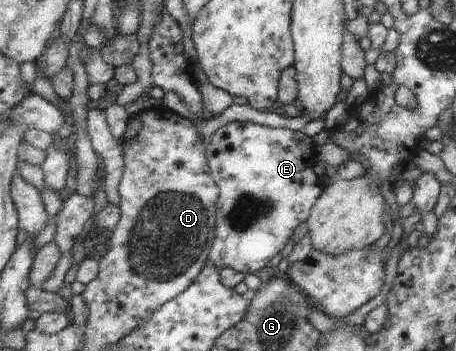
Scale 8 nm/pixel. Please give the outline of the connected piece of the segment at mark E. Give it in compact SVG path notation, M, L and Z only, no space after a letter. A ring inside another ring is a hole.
M231 122L219 128L211 137L211 144L206 147L206 157L210 164L210 173L214 177L215 184L220 190L220 199L218 202L218 222L216 227L216 241L210 254L209 264L214 264L219 269L229 267L240 273L253 274L261 269L265 269L275 255L279 255L287 243L292 240L295 231L310 219L314 210L315 203L318 203L319 197L323 194L325 187L321 187L321 178L315 173L315 163L317 163L318 147L313 143L312 137L307 137L305 133L291 131L291 129L280 129L255 125L249 122Z

